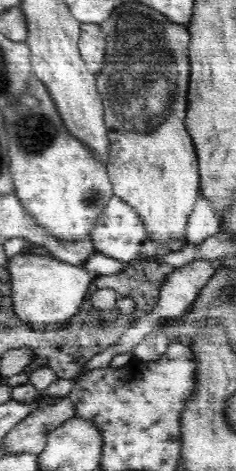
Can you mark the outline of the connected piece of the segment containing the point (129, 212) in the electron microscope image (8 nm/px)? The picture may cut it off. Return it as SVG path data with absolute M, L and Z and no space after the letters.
M115 195L109 201L108 206L105 206L104 212L96 219L90 237L95 250L120 262L130 262L130 260L136 260L136 258L150 258L150 256L164 256L164 254L182 250L189 242L188 239L168 243L152 241L138 213L132 209L132 206Z

